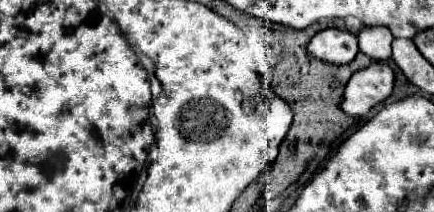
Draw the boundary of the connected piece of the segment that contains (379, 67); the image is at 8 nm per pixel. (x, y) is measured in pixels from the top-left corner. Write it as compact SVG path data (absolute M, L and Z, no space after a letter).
M371 62L349 78L339 108L349 116L365 116L375 104L391 94L393 78L393 70L387 64Z

